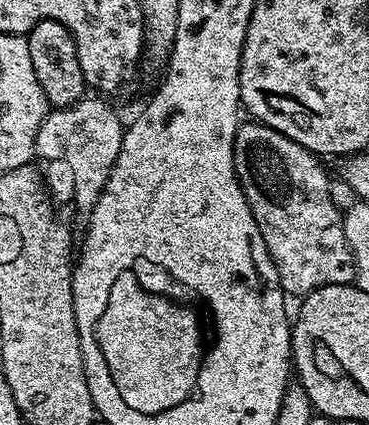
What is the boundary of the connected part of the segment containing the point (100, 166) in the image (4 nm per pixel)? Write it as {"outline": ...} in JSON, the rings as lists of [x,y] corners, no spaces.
{"outline":[[[86,96],[74,106],[50,109],[37,133],[37,154],[50,158],[53,162],[65,162],[73,177],[73,198],[82,212],[92,210],[99,200],[111,176],[111,168],[119,156],[119,148],[125,135],[123,121],[105,103],[108,101],[101,96],[93,97],[97,98]]]}

